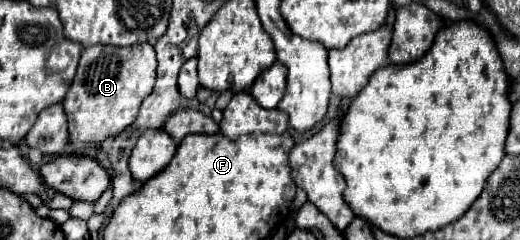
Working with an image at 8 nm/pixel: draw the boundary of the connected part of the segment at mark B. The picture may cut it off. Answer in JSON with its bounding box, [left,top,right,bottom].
[63,44,157,152]

